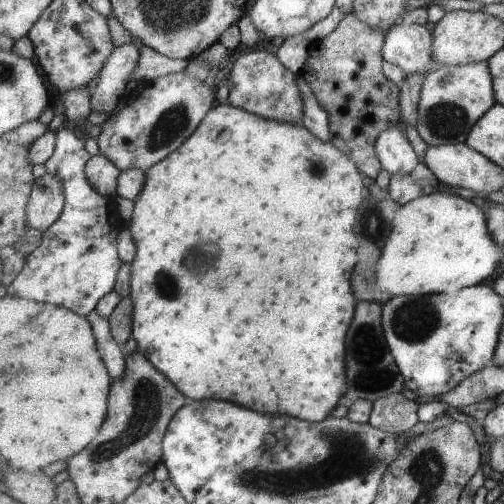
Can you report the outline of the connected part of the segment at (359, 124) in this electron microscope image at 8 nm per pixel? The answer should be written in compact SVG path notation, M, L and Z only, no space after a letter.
M351 12L335 30L312 43L309 60L301 75L310 82L319 104L331 119L331 141L344 154L349 154L363 174L377 178L383 169L376 142L386 130L403 128L401 86L384 73L386 34L363 22Z

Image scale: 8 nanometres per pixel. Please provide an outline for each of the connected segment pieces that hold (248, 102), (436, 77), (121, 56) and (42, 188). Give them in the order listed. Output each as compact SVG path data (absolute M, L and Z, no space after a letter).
M256 49L241 55L233 64L226 83L229 89L227 102L233 106L277 122L302 124L305 102L302 90L299 90L298 75L289 70L274 52Z
M489 62L439 66L424 80L416 127L430 147L465 143L475 124L497 102Z
M131 35L129 42L115 47L110 60L107 61L100 77L93 85L92 110L95 110L95 112L113 112L124 99L127 79L139 64L140 42L142 42L140 38Z
M45 172L35 181L30 205L27 206L27 222L30 223L30 228L44 233L59 220L65 210L65 205L63 178L57 178L53 174Z

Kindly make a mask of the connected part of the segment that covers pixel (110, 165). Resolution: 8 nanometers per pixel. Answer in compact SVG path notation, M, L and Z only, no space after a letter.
M101 154L92 156L87 162L86 172L99 194L107 197L118 194L118 178L122 170L110 158Z

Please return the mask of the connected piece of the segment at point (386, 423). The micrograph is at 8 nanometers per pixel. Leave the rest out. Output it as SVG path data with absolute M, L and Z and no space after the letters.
M402 393L391 394L374 402L371 424L381 430L407 432L420 421L419 404Z

